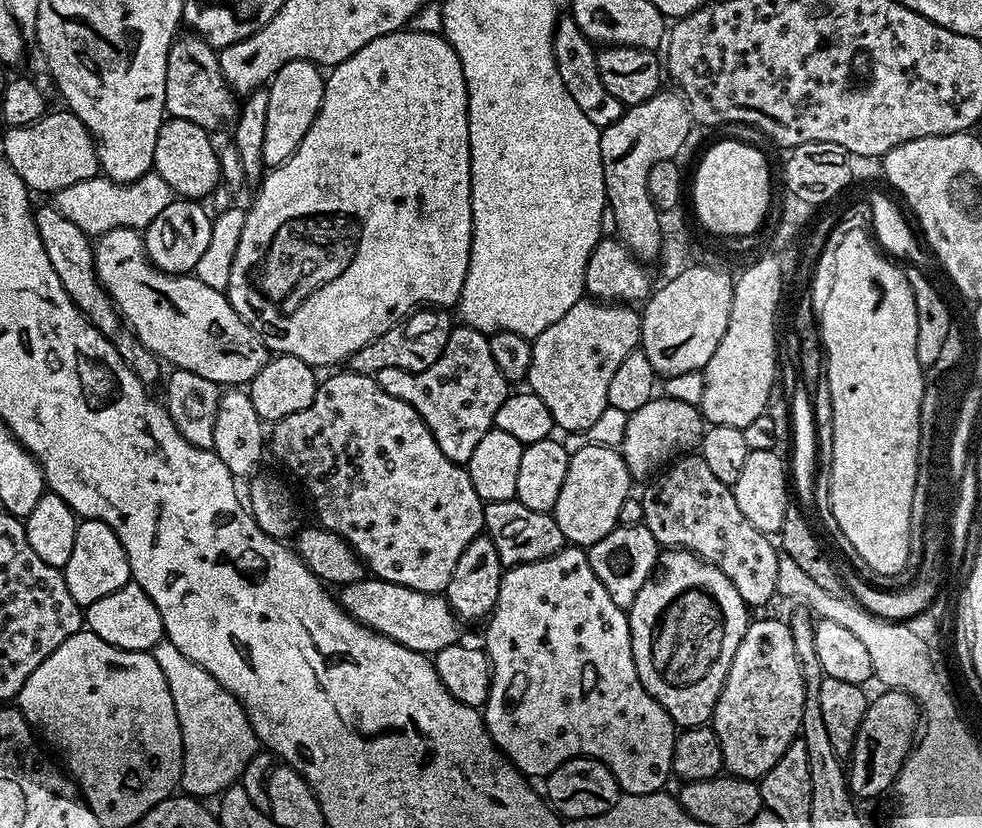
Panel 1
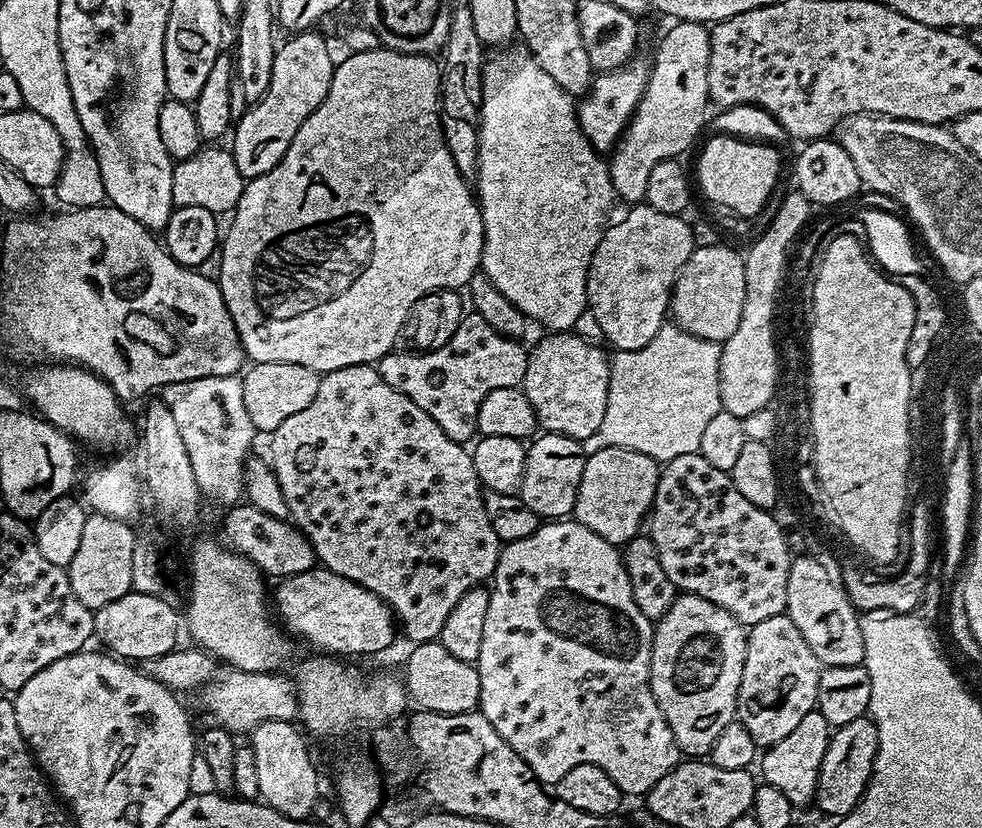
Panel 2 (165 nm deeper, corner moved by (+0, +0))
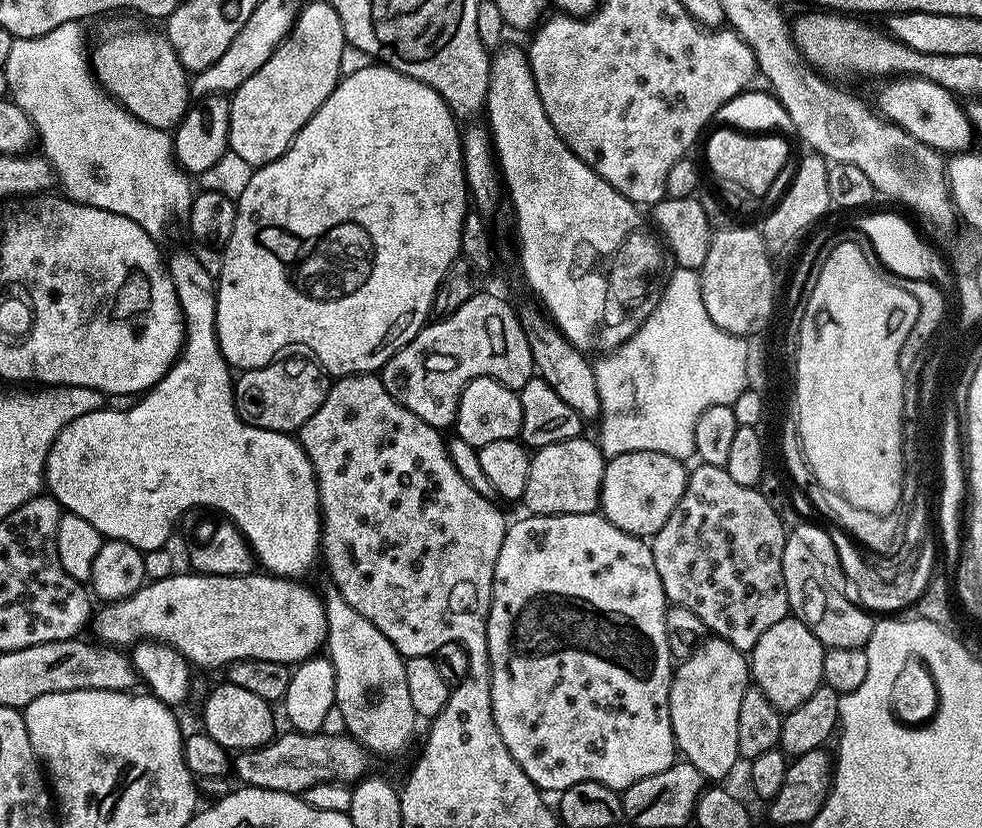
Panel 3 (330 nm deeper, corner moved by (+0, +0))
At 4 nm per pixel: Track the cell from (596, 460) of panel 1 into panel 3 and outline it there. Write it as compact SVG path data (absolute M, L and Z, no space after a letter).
M654 450L619 452L604 465L599 511L626 534L654 537L666 526L666 518L674 514L674 506L678 506L678 498L686 490L688 474L685 461L675 460L670 454L658 454Z

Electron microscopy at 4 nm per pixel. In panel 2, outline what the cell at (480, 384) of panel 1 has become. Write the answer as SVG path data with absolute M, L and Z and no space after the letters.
M468 314L446 346L430 352L393 350L379 360L378 367L386 386L394 386L398 394L406 394L414 406L426 410L426 414L442 426L449 438L467 445L477 435L478 406L482 398L486 398L490 390L523 385L528 365L528 352L524 347L521 341L498 334L494 326L486 323L486 318Z

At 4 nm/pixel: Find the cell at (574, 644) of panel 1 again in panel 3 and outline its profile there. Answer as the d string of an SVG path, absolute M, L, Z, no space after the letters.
M599 511L587 512L586 514L562 514L561 516L528 514L525 517L525 520L520 520L517 524L515 522L509 523L508 532L502 542L502 550L498 550L498 562L494 566L494 582L492 583L492 605L488 611L488 661L492 671L490 698L492 699L494 722L498 726L498 734L502 734L502 742L506 742L506 750L510 750L514 762L518 762L518 766L522 766L526 778L530 778L530 782L534 782L541 793L544 794L549 794L548 792L559 794L578 782L590 782L591 780L602 782L602 786L623 790L634 786L634 782L638 782L642 778L650 778L654 774L662 774L662 770L666 770L671 764L677 763L678 760L678 749L672 723L670 722L670 710L668 709L674 661L670 650L670 642L666 642L666 614L670 606L662 590L662 578L658 578L658 566L654 566L654 554L651 547L641 537L634 534L626 534L624 530L618 530L618 526L610 523Z

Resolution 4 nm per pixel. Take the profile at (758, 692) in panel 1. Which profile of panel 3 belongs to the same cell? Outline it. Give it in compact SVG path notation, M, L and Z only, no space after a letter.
M789 614L782 618L782 622L774 622L762 638L752 647L750 653L750 680L755 687L781 713L794 710L814 694L824 684L822 662L824 661L824 645L814 638L814 634L795 616Z

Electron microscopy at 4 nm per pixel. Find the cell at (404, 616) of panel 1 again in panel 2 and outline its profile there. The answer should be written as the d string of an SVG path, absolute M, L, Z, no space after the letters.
M326 567L311 568L297 576L281 579L277 584L280 585L276 588L274 608L278 613L279 623L297 641L299 641L298 639L305 640L312 647L309 649L315 650L317 653L331 654L336 658L372 656L375 652L386 651L395 642L396 632L398 636L398 621L392 614L391 606L382 602L382 598L378 598L378 594L366 590L366 586L358 586L358 582L350 582L350 578L342 578L342 574L334 574Z

